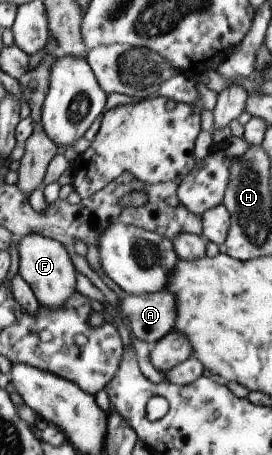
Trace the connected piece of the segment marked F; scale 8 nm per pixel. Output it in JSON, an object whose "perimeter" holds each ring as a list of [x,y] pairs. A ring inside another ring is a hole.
{"perimeter":[[[28,233],[18,240],[17,254],[19,256],[17,272],[28,283],[39,304],[51,309],[63,307],[67,298],[73,295],[76,284],[76,273],[67,248],[57,240],[38,233]]]}

